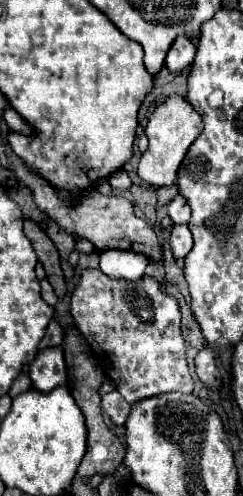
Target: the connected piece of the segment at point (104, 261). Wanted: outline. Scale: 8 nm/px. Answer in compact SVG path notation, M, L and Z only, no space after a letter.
M112 250L100 254L100 270L116 280L128 280L138 282L146 272L148 260L146 256L140 256L136 252L126 250Z

